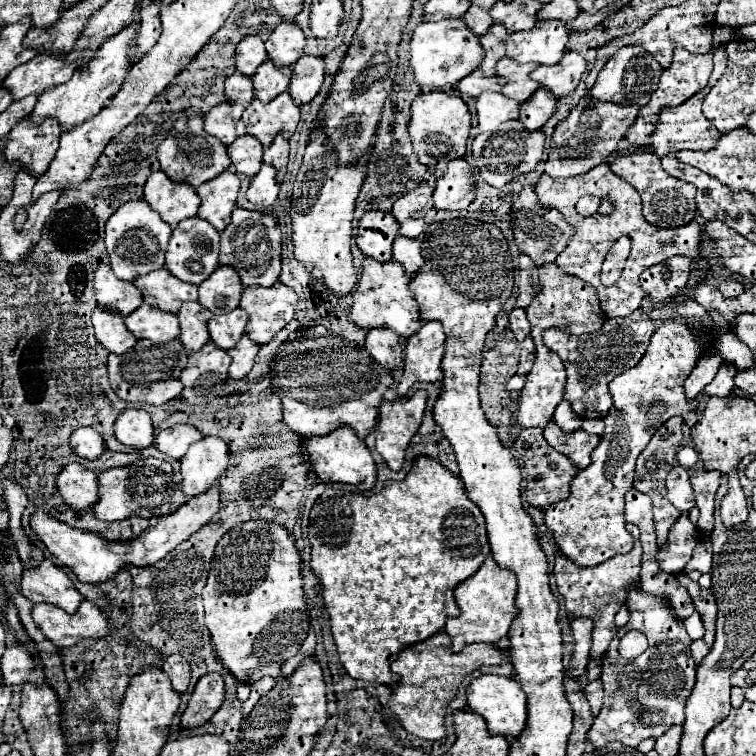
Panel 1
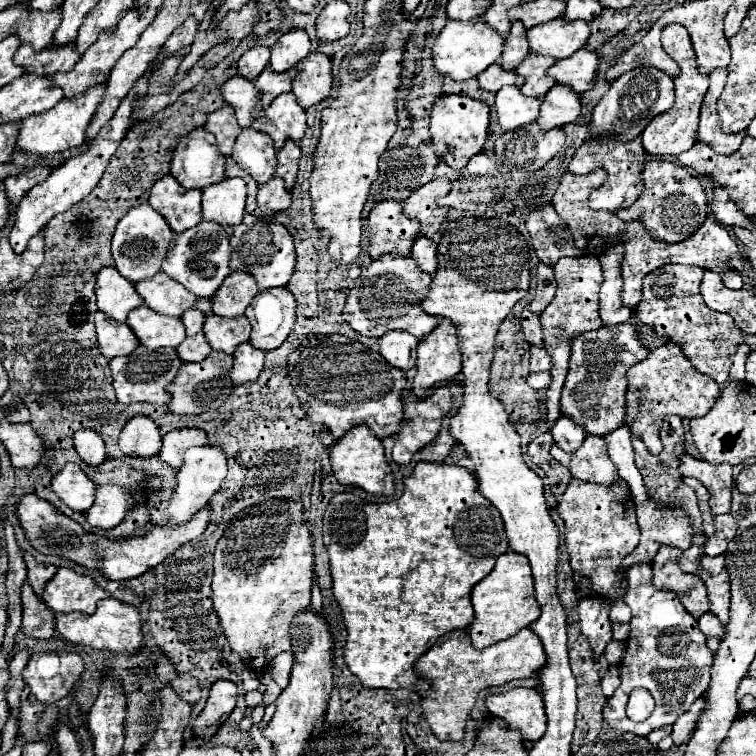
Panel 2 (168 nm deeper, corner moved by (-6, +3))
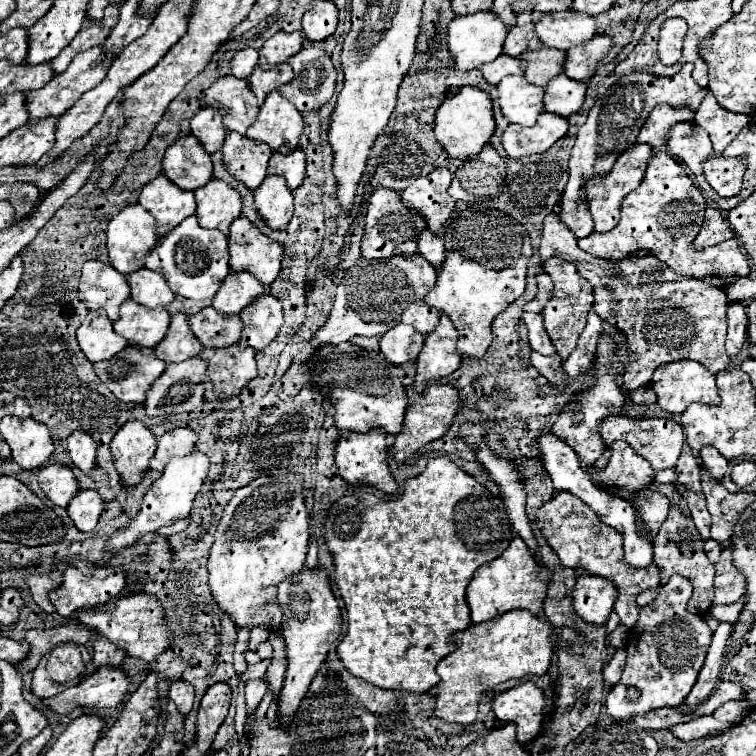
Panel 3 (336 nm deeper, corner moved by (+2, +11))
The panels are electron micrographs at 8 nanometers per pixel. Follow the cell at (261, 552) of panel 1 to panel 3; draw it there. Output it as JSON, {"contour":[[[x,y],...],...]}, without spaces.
{"contour":[[[276,470],[270,476],[260,476],[258,480],[242,486],[234,492],[232,500],[226,504],[224,514],[216,526],[214,544],[208,558],[208,586],[220,610],[224,610],[236,628],[266,628],[278,630],[282,624],[282,612],[276,600],[276,588],[282,580],[298,574],[304,568],[308,538],[310,538],[310,516],[304,506],[304,486],[298,476],[288,470]]]}

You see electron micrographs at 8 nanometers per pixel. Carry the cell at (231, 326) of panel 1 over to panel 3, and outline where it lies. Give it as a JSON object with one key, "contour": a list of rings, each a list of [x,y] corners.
{"contour":[[[212,306],[200,310],[198,314],[192,314],[188,324],[204,348],[222,348],[226,344],[236,344],[244,328],[240,316],[224,316]]]}

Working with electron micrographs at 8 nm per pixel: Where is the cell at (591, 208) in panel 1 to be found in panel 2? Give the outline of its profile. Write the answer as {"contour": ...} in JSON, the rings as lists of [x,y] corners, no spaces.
{"contour":[[[588,138],[574,154],[572,162],[568,164],[568,170],[570,172],[592,172],[596,168],[602,168],[606,172],[606,182],[591,193],[588,204],[592,210],[608,210],[608,212],[616,214],[618,210],[632,206],[632,202],[636,202],[638,196],[642,194],[644,164],[646,164],[646,152],[642,148],[640,138],[636,138],[632,142],[622,142],[622,140],[614,140],[614,138],[610,138],[610,140],[608,138],[602,138],[602,140]]]}

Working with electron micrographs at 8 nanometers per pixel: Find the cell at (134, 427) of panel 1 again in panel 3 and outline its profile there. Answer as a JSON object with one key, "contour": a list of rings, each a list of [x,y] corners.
{"contour":[[[128,420],[114,434],[110,450],[124,484],[134,486],[150,466],[150,458],[156,450],[156,438],[142,422]]]}

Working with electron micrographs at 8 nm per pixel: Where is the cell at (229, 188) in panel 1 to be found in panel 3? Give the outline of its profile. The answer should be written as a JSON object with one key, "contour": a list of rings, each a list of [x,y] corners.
{"contour":[[[214,178],[208,184],[200,186],[194,194],[198,204],[198,222],[206,228],[220,228],[222,232],[226,232],[232,220],[240,216],[242,196],[224,180]]]}

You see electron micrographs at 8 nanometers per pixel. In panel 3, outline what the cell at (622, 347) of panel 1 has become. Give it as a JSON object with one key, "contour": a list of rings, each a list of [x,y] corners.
{"contour":[[[600,334],[598,344],[596,344],[594,362],[590,368],[590,376],[594,376],[594,382],[590,384],[590,388],[576,392],[574,398],[566,404],[566,408],[556,414],[556,422],[552,424],[552,432],[556,436],[560,436],[564,442],[572,444],[572,448],[580,456],[582,468],[584,468],[584,464],[594,464],[604,452],[604,442],[602,442],[600,432],[598,432],[602,420],[608,416],[622,414],[622,410],[624,410],[626,394],[618,386],[620,370],[622,370],[622,362],[620,362],[620,356],[616,354],[614,338],[608,334]]]}

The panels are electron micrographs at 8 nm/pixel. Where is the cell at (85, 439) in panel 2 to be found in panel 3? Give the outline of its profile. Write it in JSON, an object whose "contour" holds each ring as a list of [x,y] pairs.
{"contour":[[[74,430],[66,440],[66,448],[68,448],[68,454],[70,454],[74,466],[78,466],[82,472],[90,472],[96,466],[98,444],[94,442],[94,438],[88,432]]]}

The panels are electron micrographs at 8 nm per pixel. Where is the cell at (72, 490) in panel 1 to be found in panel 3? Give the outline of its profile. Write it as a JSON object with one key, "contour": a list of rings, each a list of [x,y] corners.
{"contour":[[[48,464],[40,468],[38,482],[42,492],[56,504],[66,508],[68,502],[78,494],[78,480],[70,466],[64,464]]]}

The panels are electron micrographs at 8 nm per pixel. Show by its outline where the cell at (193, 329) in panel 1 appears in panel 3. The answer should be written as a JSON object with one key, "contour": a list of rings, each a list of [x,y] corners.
{"contour":[[[178,312],[172,316],[170,322],[170,330],[166,334],[166,338],[154,348],[156,356],[164,362],[182,362],[188,360],[192,356],[198,356],[202,352],[202,344],[200,340],[196,340],[196,336],[190,330],[188,324],[188,314]]]}

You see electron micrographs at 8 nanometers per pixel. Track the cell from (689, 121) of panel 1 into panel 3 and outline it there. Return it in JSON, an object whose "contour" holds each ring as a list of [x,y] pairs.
{"contour":[[[708,90],[698,106],[694,122],[710,134],[712,146],[716,146],[716,154],[720,154],[728,144],[732,144],[732,140],[738,136],[742,126],[750,122],[750,118],[720,108],[714,94]]]}

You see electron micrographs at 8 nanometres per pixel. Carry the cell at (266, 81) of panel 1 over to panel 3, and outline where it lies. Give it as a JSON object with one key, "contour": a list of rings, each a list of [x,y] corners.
{"contour":[[[288,62],[280,64],[278,68],[274,70],[262,70],[260,66],[252,72],[252,76],[248,78],[248,84],[252,88],[252,92],[256,94],[258,98],[258,104],[264,102],[266,94],[280,88],[282,84],[286,84],[288,80],[292,80],[292,68]]]}

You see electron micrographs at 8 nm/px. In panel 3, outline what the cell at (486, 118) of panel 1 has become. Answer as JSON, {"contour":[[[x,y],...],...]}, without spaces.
{"contour":[[[504,76],[496,86],[498,90],[498,106],[508,122],[516,122],[520,126],[532,126],[538,114],[544,112],[542,96],[544,90],[540,86],[526,84],[522,76]]]}

